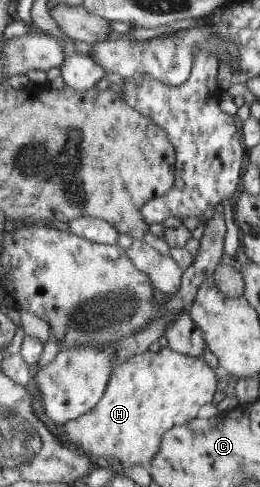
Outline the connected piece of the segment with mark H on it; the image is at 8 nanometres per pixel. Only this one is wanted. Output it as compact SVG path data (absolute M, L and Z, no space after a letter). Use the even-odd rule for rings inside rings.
M168 347L160 348L157 352L147 350L115 365L106 395L101 398L98 405L80 418L63 425L66 440L73 442L79 450L91 455L99 464L104 464L113 456L119 458L125 465L139 463L150 468L155 454L158 453L163 434L173 426L181 425L189 420L193 421L199 407L209 403L211 397L216 395L215 387L217 387L217 377L213 369L205 365L202 357L183 355L171 351Z

